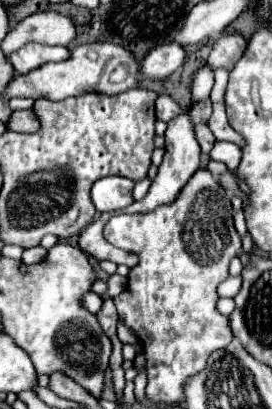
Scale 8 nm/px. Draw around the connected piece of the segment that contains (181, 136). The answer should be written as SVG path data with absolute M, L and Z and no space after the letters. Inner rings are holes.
M184 111L180 113L178 117L174 117L170 123L168 123L168 129L166 129L166 147L164 147L164 161L162 165L158 167L158 175L156 179L152 181L150 185L150 191L146 193L146 197L142 201L136 201L132 205L128 205L124 209L124 213L148 213L148 211L154 211L158 205L164 205L164 203L172 203L176 199L176 195L180 193L180 189L188 183L188 179L194 175L196 169L200 169L200 145L196 141L196 135L194 135L194 123L190 121L190 115Z

